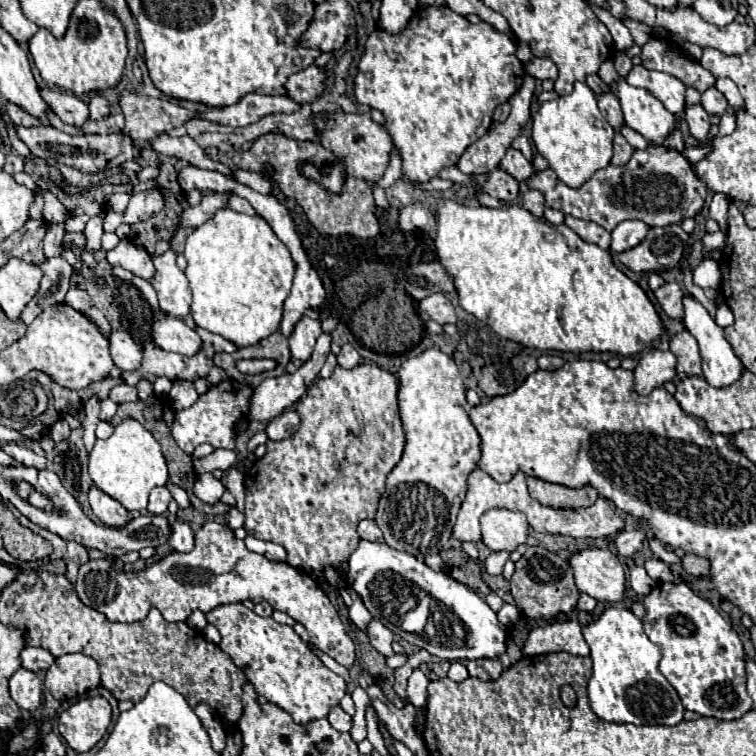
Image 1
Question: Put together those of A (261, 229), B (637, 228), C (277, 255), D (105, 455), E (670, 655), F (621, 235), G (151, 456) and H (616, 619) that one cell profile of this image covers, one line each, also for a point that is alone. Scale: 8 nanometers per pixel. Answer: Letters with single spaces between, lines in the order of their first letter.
A C
B F
D G
E
H

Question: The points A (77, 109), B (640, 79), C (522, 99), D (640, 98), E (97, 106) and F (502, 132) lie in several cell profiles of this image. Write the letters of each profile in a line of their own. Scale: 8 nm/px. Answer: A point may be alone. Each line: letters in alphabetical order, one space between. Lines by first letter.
A
B
C F
D
E

